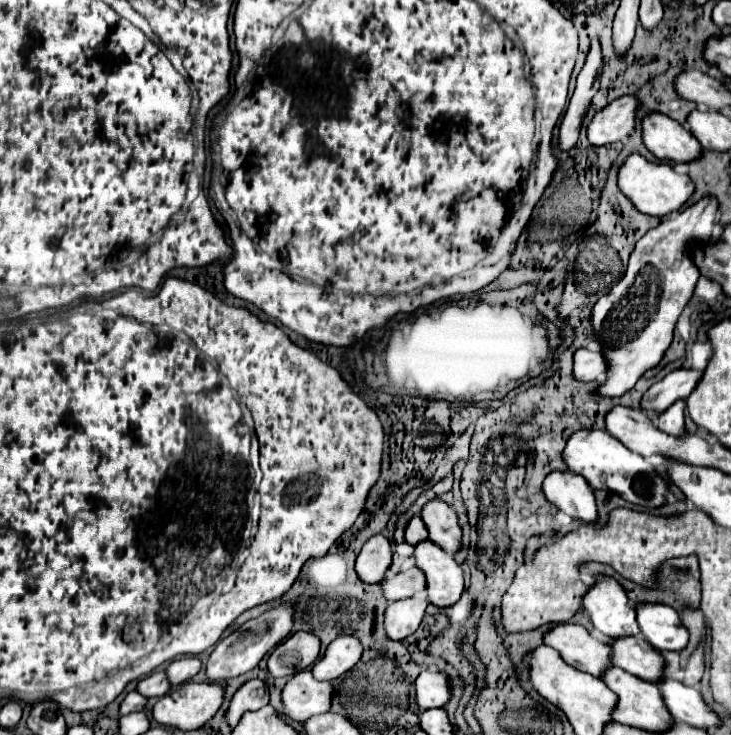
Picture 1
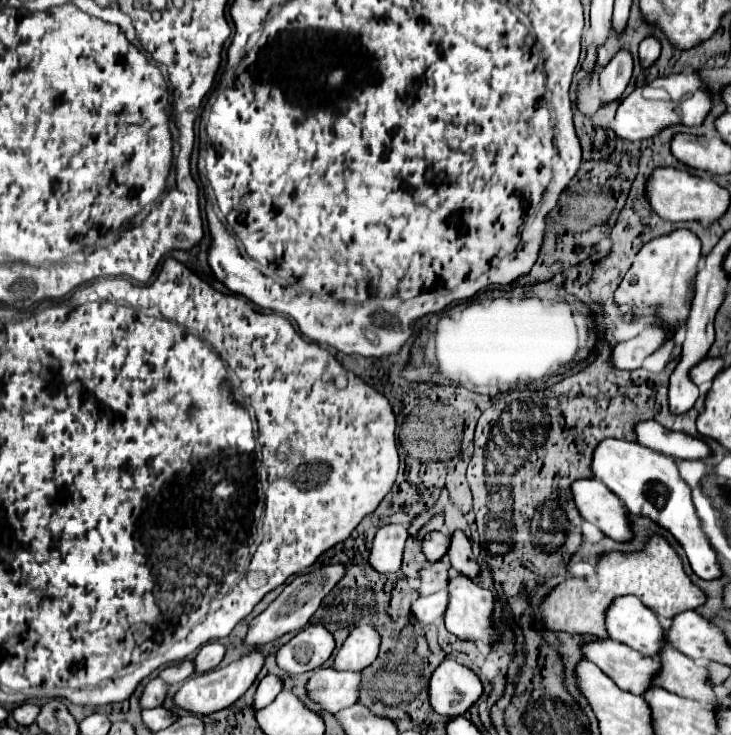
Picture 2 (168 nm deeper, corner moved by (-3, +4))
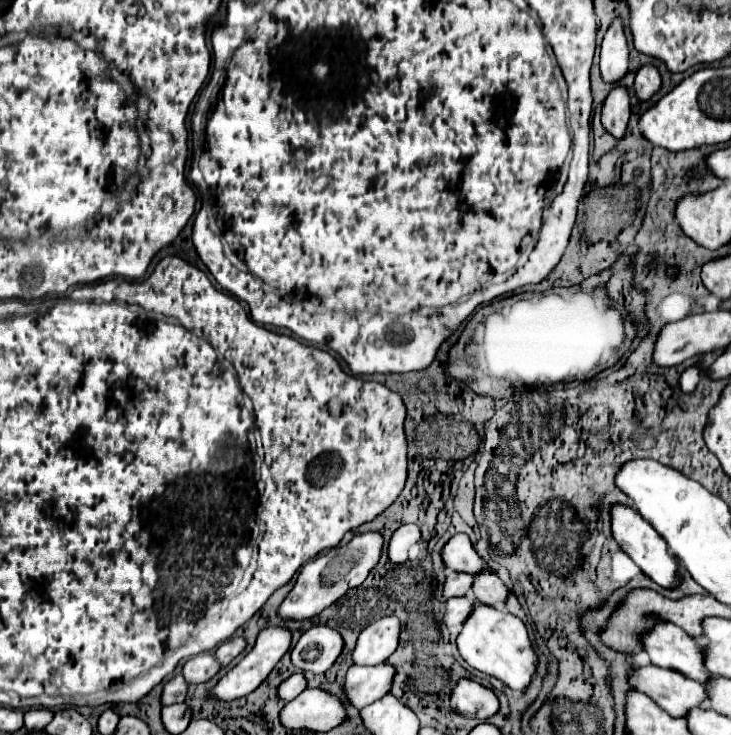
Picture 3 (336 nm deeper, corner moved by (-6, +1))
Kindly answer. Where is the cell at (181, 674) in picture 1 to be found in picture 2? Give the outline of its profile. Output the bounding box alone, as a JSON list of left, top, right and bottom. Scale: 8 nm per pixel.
[194,641,226,673]

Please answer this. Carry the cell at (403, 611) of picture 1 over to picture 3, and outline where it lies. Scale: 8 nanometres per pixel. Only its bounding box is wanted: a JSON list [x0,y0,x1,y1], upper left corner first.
[441,596,475,628]

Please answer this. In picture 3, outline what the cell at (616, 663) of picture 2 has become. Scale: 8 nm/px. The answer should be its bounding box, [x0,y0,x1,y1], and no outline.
[629,664,709,718]

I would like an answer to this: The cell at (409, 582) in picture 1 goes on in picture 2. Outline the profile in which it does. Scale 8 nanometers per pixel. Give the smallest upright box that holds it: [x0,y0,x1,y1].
[420,561,450,595]

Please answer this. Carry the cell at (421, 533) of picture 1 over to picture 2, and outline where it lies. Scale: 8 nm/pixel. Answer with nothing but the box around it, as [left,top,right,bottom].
[422,533,450,561]

